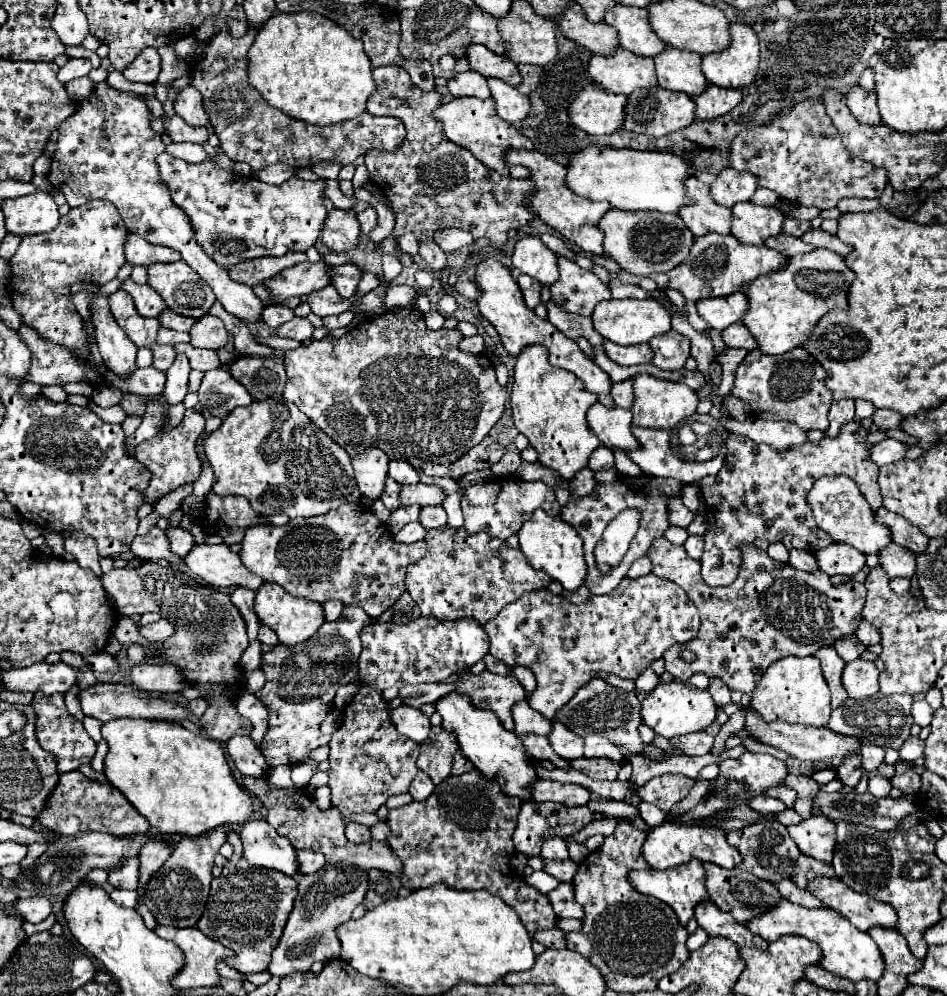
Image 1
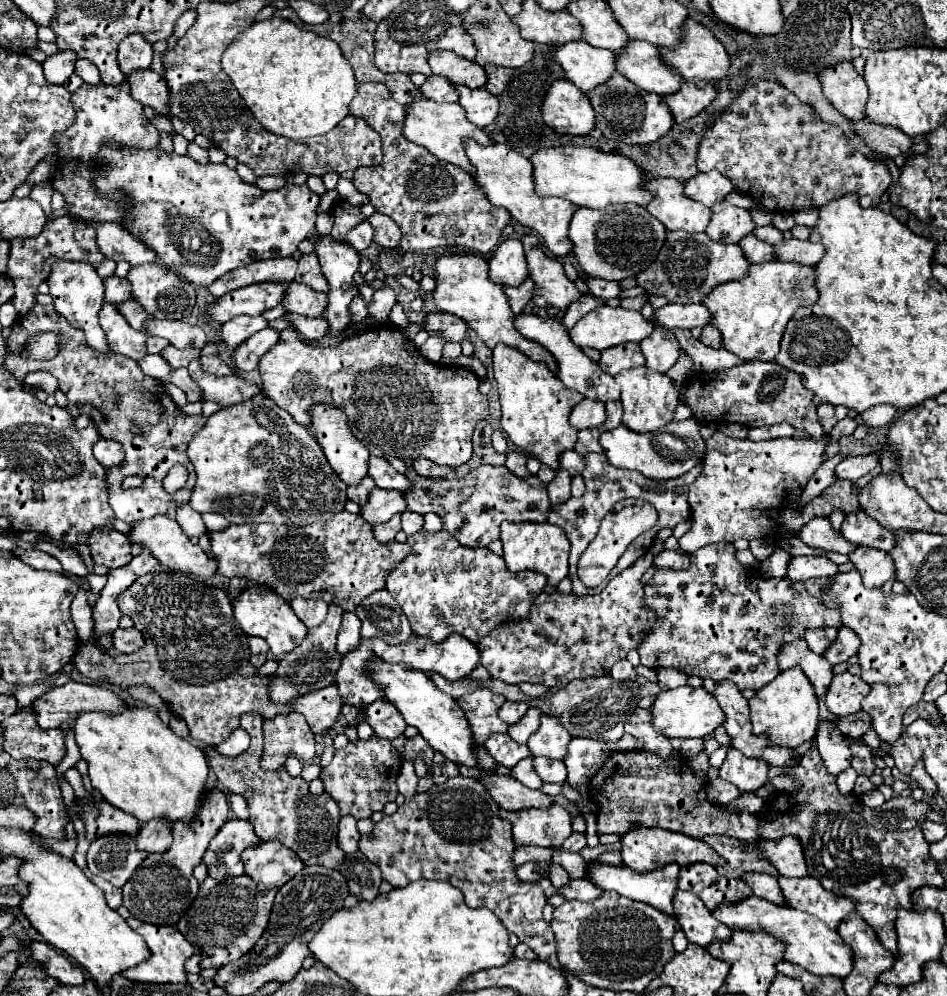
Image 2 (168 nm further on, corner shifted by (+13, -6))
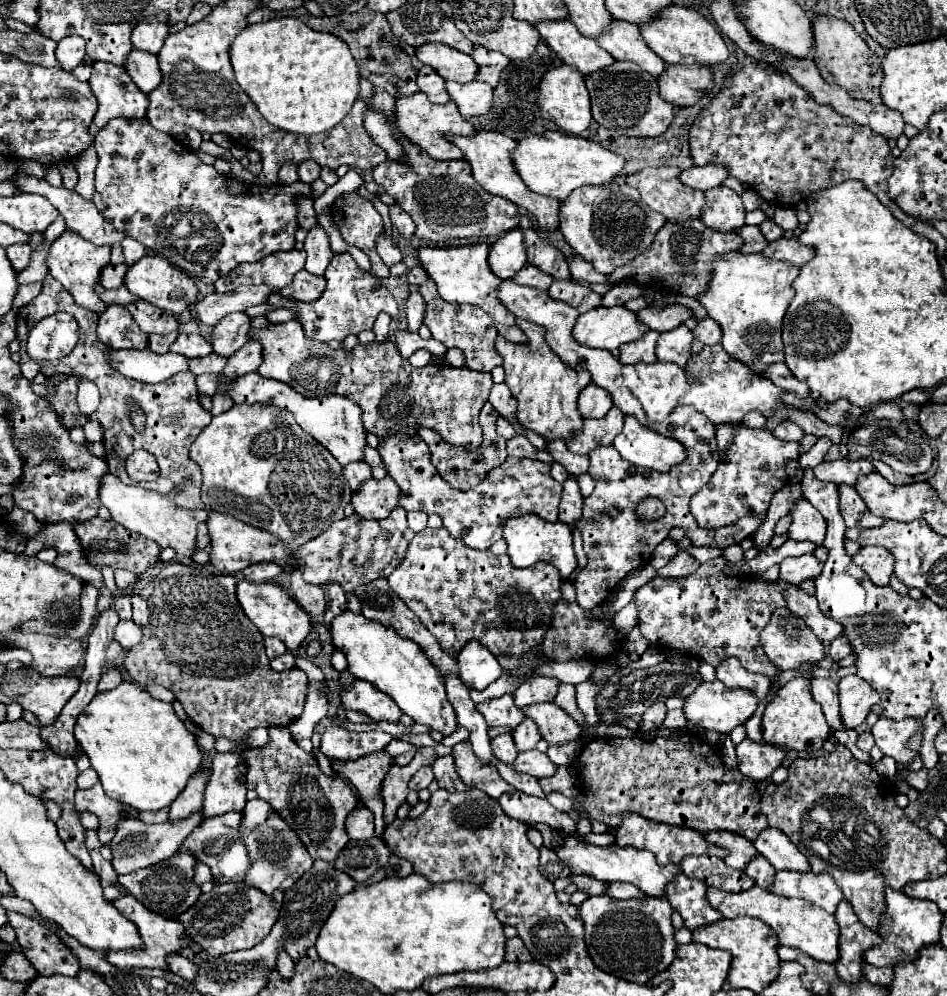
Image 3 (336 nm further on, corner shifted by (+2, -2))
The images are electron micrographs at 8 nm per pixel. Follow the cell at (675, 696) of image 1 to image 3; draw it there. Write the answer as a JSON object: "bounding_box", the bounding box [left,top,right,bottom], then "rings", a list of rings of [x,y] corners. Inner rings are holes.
{"bounding_box":[684,680,760,734],"rings":[[[714,680],[714,682],[702,682],[702,686],[698,686],[698,690],[690,698],[686,698],[684,714],[688,722],[700,728],[716,730],[720,734],[730,734],[736,726],[744,724],[756,712],[758,702],[760,700],[752,690],[730,690],[720,680]]]}

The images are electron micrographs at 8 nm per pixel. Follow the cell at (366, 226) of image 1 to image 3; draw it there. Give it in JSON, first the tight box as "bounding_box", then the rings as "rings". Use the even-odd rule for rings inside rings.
{"bounding_box":[378,234,402,266],"rings":[[[386,234],[378,240],[378,254],[380,254],[380,258],[384,260],[386,266],[394,266],[402,260],[402,252],[390,242],[390,238]]]}

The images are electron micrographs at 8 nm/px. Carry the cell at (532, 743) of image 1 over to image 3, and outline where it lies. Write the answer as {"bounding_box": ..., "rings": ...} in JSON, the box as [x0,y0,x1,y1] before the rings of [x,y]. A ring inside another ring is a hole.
{"bounding_box":[490,734,518,762],"rings":[[[500,734],[496,736],[494,740],[490,740],[490,748],[492,748],[492,754],[500,760],[500,762],[512,762],[518,752],[514,750],[514,740],[512,740],[512,734]]]}

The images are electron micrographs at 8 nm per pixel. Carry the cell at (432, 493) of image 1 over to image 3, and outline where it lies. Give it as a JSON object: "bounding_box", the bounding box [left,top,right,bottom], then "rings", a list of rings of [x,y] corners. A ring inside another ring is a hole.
{"bounding_box":[350,476,398,520],"rings":[[[386,476],[384,480],[366,480],[360,490],[356,490],[350,498],[350,506],[362,518],[382,520],[398,504],[398,484]]]}

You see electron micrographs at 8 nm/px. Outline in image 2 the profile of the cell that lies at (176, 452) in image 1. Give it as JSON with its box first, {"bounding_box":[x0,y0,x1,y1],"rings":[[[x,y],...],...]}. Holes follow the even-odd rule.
{"bounding_box":[5,303,207,524],"rings":[[[36,303],[31,312],[25,316],[26,320],[17,320],[13,324],[10,336],[7,338],[7,346],[11,346],[11,354],[7,356],[5,368],[11,370],[13,378],[23,384],[23,378],[37,370],[47,370],[57,378],[59,390],[63,390],[69,398],[69,412],[77,418],[79,414],[89,414],[91,420],[97,424],[103,438],[113,438],[123,444],[125,448],[125,462],[119,466],[119,470],[107,470],[107,484],[111,488],[109,504],[119,520],[125,520],[129,524],[165,514],[167,504],[175,500],[179,506],[189,500],[191,488],[195,484],[195,470],[191,460],[187,458],[187,444],[191,438],[205,426],[207,418],[201,416],[183,416],[169,394],[165,392],[165,386],[159,384],[153,378],[147,378],[135,360],[125,358],[121,354],[95,354],[83,334],[75,330],[61,314],[55,312],[53,304],[40,305]],[[39,332],[60,333],[61,344],[59,348],[69,348],[69,352],[59,352],[51,360],[31,360],[21,358],[21,346],[27,344],[27,340],[33,334]],[[139,426],[141,434],[133,434],[131,428]],[[183,464],[189,470],[189,480],[183,490],[175,494],[167,494],[163,488],[163,478],[167,472],[175,466]],[[125,476],[141,476],[143,484],[135,490],[121,490],[121,482]]]}

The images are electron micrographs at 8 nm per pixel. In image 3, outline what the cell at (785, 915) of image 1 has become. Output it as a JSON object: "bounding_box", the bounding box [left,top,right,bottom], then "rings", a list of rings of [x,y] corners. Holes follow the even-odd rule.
{"bounding_box":[706,886,838,962],"rings":[[[710,886],[706,890],[706,898],[710,906],[714,906],[724,918],[738,918],[738,916],[752,916],[768,924],[778,942],[784,946],[794,946],[802,950],[804,954],[822,960],[822,962],[836,962],[838,958],[838,924],[834,922],[834,916],[826,910],[798,898],[782,898],[776,894],[770,894],[770,890],[762,890],[760,886],[752,886],[744,892],[724,892],[720,888]]]}

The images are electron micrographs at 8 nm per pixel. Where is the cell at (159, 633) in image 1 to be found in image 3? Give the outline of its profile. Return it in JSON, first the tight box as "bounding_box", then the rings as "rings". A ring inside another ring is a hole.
{"bounding_box":[114,620,142,648],"rings":[[[120,620],[116,630],[114,630],[114,640],[122,646],[122,648],[132,648],[140,642],[142,630],[138,630],[138,626],[132,620]]]}

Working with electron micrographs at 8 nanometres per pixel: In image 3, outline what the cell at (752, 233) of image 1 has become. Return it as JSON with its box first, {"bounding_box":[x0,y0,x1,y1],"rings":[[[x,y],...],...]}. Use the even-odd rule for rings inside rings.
{"bounding_box":[700,186,744,230],"rings":[[[714,186],[704,192],[704,208],[700,214],[700,220],[710,226],[712,230],[736,230],[744,224],[744,206],[740,196],[726,188],[726,186]]]}

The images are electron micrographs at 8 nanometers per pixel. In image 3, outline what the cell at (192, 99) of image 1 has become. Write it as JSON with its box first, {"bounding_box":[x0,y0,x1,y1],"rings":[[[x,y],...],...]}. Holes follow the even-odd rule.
{"bounding_box":[124,50,162,94],"rings":[[[132,50],[126,56],[124,68],[130,74],[130,78],[134,80],[134,84],[144,94],[148,94],[150,90],[154,90],[154,86],[158,86],[158,82],[162,82],[162,72],[158,70],[158,60],[150,52]]]}

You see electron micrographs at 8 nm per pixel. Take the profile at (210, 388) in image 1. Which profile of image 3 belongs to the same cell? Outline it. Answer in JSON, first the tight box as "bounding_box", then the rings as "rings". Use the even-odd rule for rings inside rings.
{"bounding_box":[108,348,188,382],"rings":[[[150,348],[110,350],[108,358],[112,362],[112,368],[118,374],[138,380],[138,382],[162,382],[182,370],[188,370],[186,358],[182,358],[174,352],[156,354]]]}

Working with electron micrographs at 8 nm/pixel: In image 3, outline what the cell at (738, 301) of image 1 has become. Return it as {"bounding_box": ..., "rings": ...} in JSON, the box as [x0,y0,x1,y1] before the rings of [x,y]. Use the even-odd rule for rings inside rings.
{"bounding_box":[636,304,692,332],"rings":[[[668,304],[668,306],[648,306],[644,310],[638,310],[636,316],[638,316],[638,322],[646,324],[650,330],[668,332],[668,330],[684,324],[684,320],[688,320],[692,316],[692,312],[684,306]]]}

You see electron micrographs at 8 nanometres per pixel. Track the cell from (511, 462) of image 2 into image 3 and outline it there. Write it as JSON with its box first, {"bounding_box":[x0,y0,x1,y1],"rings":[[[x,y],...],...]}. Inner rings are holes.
{"bounding_box":[506,434,548,460],"rings":[[[516,434],[514,438],[506,440],[506,448],[508,448],[508,456],[518,456],[518,458],[538,458],[538,460],[544,460],[544,456],[548,456],[546,452],[534,448],[522,434]]]}

